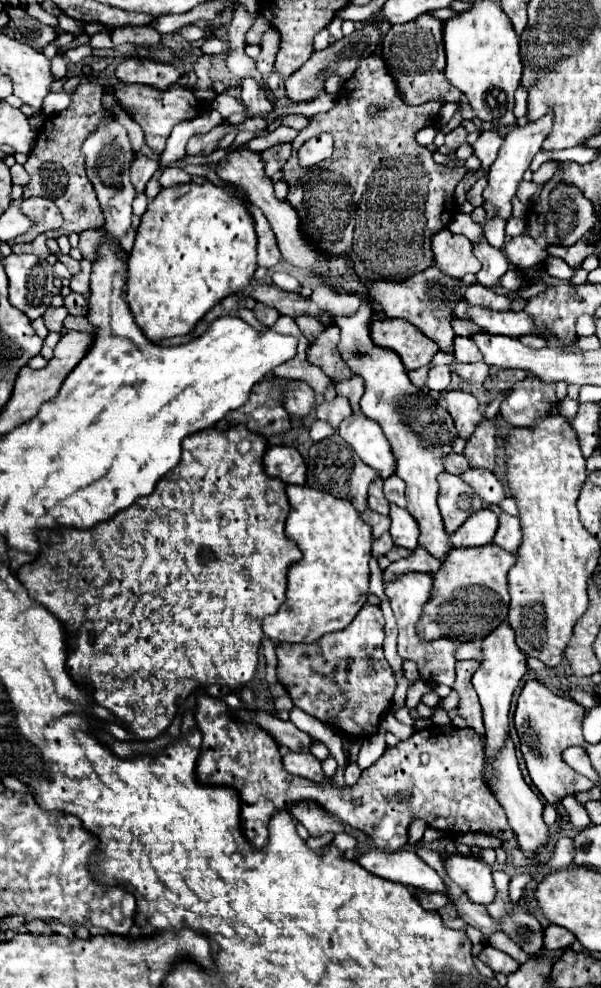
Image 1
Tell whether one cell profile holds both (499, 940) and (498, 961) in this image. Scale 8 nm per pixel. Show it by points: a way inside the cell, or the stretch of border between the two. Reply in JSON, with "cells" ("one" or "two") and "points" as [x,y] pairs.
{"cells":"two","points":[[488,945],[496,948],[496,950],[505,952],[508,956],[512,956],[521,965]]}

